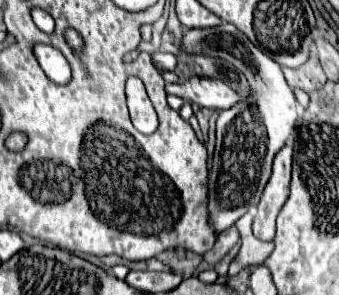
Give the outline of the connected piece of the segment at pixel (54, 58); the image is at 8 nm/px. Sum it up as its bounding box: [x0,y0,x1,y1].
[33,43,71,85]

